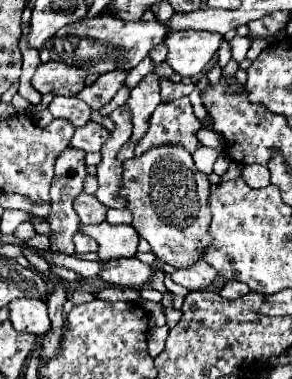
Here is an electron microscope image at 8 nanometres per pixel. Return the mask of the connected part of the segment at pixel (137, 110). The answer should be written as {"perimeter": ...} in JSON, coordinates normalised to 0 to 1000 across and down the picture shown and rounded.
{"perimeter":[[[514,193],[445,240],[445,256],[432,266],[432,282],[452,293],[459,356],[452,356],[445,377],[411,393],[411,409],[404,409],[411,425],[432,425],[432,420],[459,414],[459,383],[507,346],[514,298],[541,277],[548,277],[548,203],[534,193]]]}

